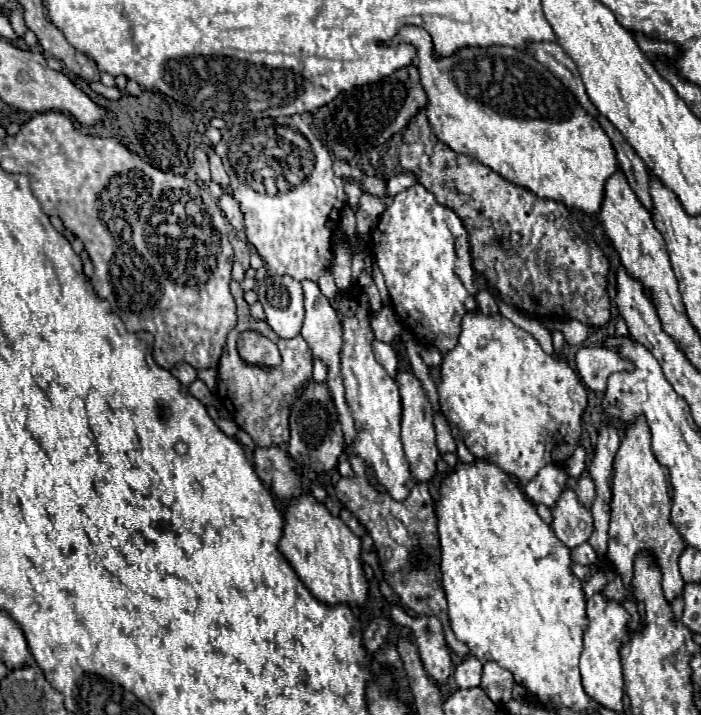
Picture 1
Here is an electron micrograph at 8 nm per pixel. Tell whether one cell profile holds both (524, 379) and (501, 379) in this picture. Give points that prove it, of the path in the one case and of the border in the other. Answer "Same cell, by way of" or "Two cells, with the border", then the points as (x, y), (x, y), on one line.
Same cell, by way of (508, 385)

